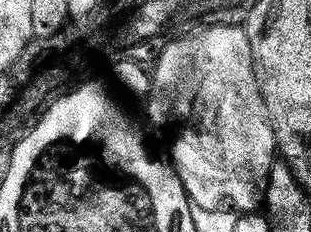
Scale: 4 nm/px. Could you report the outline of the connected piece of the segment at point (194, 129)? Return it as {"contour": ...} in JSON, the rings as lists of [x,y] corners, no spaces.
{"contour":[[[216,24],[172,40],[154,61],[153,80],[171,103],[179,123],[171,144],[173,167],[187,191],[192,205],[214,212],[250,213],[265,192],[271,165],[277,160],[275,131],[255,77],[255,63],[249,50],[246,31],[233,24]]]}

